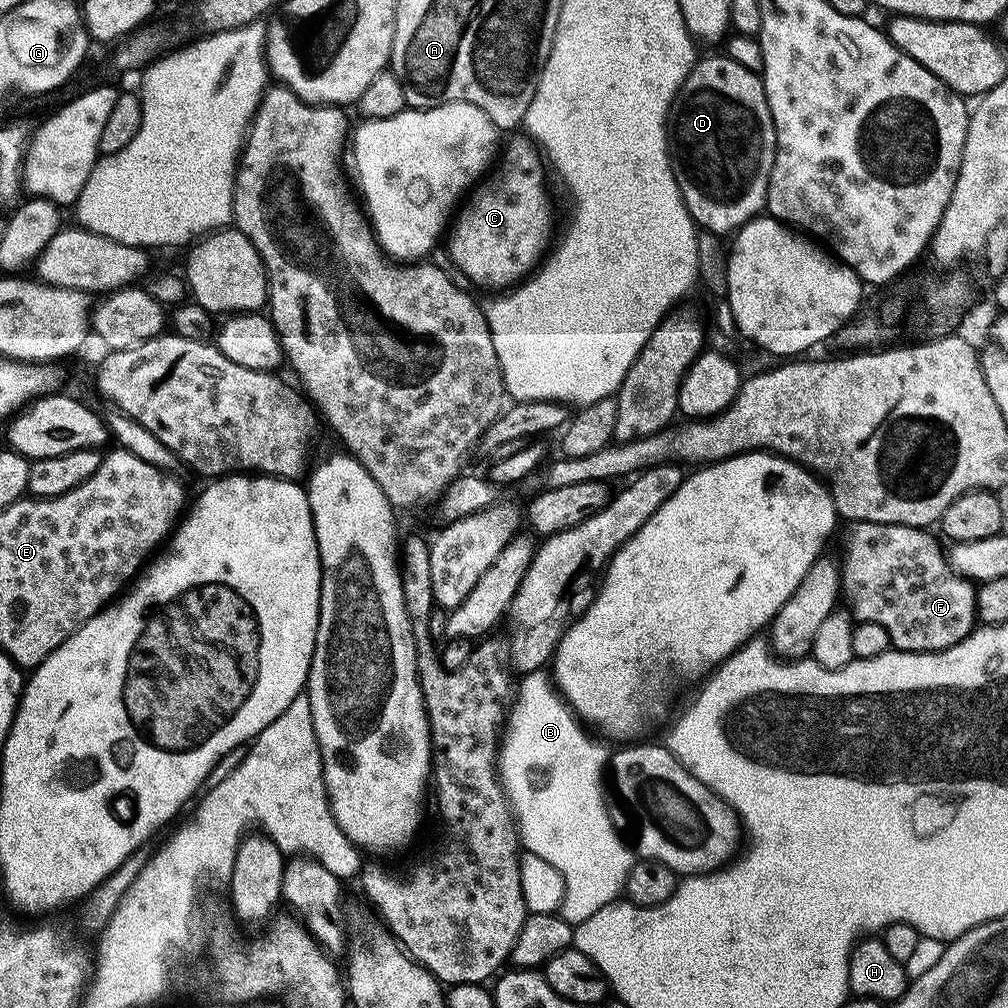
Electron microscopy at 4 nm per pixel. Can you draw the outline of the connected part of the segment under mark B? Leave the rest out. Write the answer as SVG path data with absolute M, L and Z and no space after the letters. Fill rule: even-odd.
M541 670L539 672L527 673L521 680L524 681L518 684L514 703L507 713L506 727L503 729L502 739L499 741L498 771L500 773L500 785L503 786L504 792L508 796L508 807L512 810L514 823L520 833L523 847L531 855L550 862L550 866L554 866L554 870L558 870L558 874L562 874L562 878L564 879L564 907L562 909L564 921L573 926L579 926L585 924L594 914L604 909L606 905L613 904L619 899L618 894L620 892L621 895L627 889L630 870L633 869L636 863L635 853L624 843L613 826L610 806L606 797L606 773L611 763L612 750L609 750L606 745L600 742L597 743L588 736L589 729L581 723L576 713L568 707L564 697L560 695L547 671Z

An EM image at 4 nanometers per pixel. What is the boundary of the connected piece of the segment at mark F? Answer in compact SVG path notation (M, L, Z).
M852 524L849 527L848 537L844 540L844 560L842 559L842 596L846 601L847 607L850 609L851 615L855 617L859 623L874 623L882 626L889 634L891 647L898 652L945 652L954 646L958 646L967 636L972 635L978 628L978 617L976 614L976 596L978 588L972 581L963 578L955 571L949 563L949 557L946 555L946 548L943 548L938 541L931 535L931 531L922 528L907 528L906 526L898 526L897 524Z

